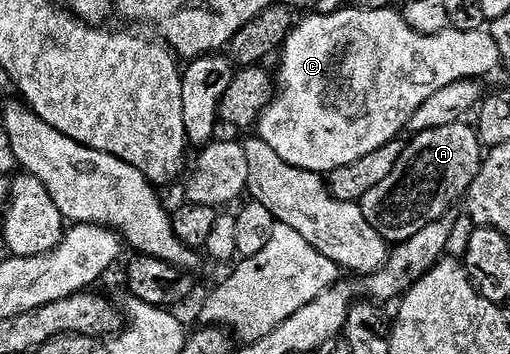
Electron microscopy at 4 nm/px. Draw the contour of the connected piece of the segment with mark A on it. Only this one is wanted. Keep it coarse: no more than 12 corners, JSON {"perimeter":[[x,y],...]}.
{"perimeter":[[462,120],[413,134],[361,198],[386,242],[446,217],[481,171]]}

